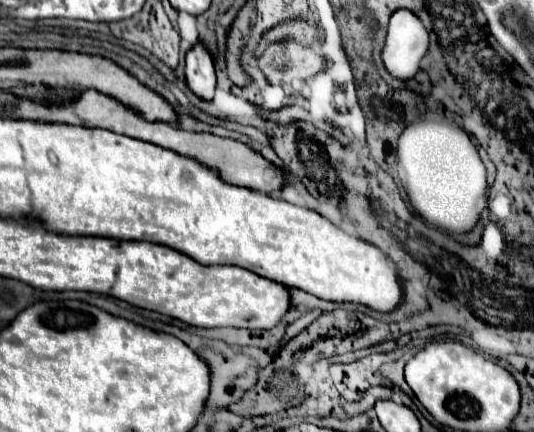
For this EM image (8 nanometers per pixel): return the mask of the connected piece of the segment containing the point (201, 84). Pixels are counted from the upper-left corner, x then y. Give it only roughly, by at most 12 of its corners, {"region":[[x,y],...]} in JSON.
{"region":[[203,40],[187,52],[189,88],[211,100],[215,64]]}

